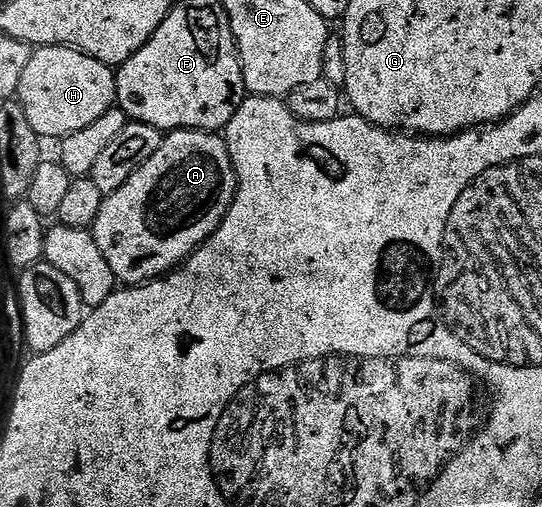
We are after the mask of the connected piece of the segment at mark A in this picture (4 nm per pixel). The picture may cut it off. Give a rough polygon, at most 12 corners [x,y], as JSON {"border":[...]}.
{"border":[[170,131],[102,198],[118,284],[211,238],[236,195],[220,134]]}

